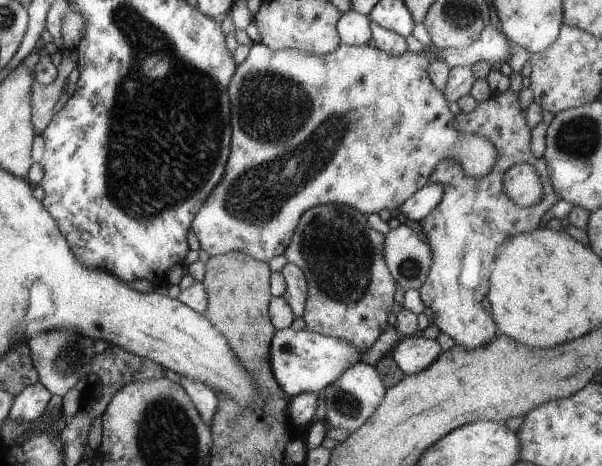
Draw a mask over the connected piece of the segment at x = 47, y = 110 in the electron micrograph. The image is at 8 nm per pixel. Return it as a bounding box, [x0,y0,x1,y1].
[31,74,66,135]

